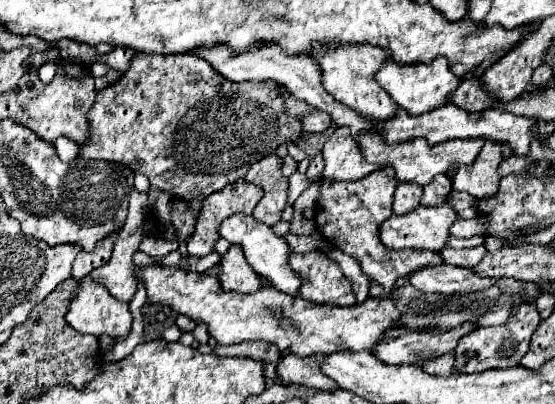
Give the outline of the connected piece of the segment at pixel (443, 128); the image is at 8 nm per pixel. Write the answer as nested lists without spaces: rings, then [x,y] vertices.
[[[443,105],[443,109],[435,109],[435,113],[427,113],[427,117],[411,117],[407,111],[399,109],[399,117],[395,121],[387,121],[387,125],[381,125],[379,131],[387,133],[387,141],[407,141],[415,137],[427,139],[431,145],[443,143],[447,139],[467,139],[467,137],[487,137],[495,141],[507,141],[507,145],[517,155],[527,155],[529,143],[531,143],[531,127],[535,121],[527,121],[525,117],[515,117],[511,113],[503,111],[485,111],[485,113],[471,113],[457,105]]]

